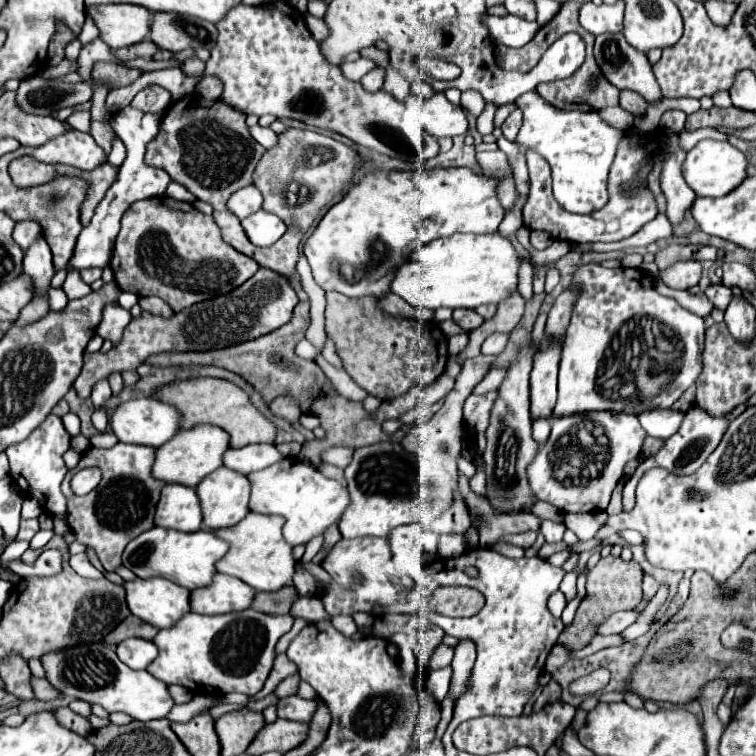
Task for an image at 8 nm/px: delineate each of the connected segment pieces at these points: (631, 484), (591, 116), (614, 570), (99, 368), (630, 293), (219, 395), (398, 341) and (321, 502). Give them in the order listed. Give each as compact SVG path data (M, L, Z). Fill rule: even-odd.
M690 407L688 413L686 413L686 417L684 417L684 423L682 423L682 427L680 427L680 431L678 431L676 435L672 435L670 439L666 439L664 447L662 447L656 455L644 459L644 461L638 465L638 469L634 471L634 475L626 481L624 499L622 499L624 511L634 509L634 501L636 501L634 493L636 493L638 481L642 479L642 475L644 475L648 469L652 469L652 467L662 467L662 469L668 469L670 473L676 473L676 475L690 475L690 473L698 471L700 465L708 459L708 455L710 455L710 453L716 449L716 445L720 443L720 439L722 439L722 435L724 435L726 427L728 427L728 421L726 421L724 417L710 417L706 411L702 411L702 409L698 409L698 407Z
M536 91L524 93L514 103L524 113L524 123L514 143L522 155L536 151L550 163L552 190L558 203L572 213L602 209L608 201L608 169L622 137L620 129L602 121L596 111L558 111L542 101Z
M612 555L602 557L598 561L598 565L588 573L588 581L586 581L588 597L580 603L572 625L562 631L558 643L564 643L572 649L584 649L592 641L592 637L596 637L598 623L606 621L616 611L636 609L640 605L640 601L642 601L642 579L644 579L644 571L640 569L640 565L636 561L626 563L620 557L612 557Z
M260 267L258 273L236 287L234 291L214 297L210 301L196 303L188 309L174 313L174 317L158 317L154 313L142 311L140 317L132 319L124 329L124 335L118 345L114 345L108 353L84 353L84 367L78 375L74 389L80 399L88 399L92 387L100 379L108 379L112 373L124 373L128 369L138 369L150 355L158 355L164 351L214 351L230 345L238 345L242 341L250 341L262 337L292 319L292 311L298 303L298 295L290 285L290 279L274 273L272 269Z
M590 263L590 265L582 265L578 271L576 271L576 275L574 275L574 281L580 281L580 285L582 285L582 293L580 293L580 297L578 297L578 301L576 301L576 305L574 305L574 311L572 311L572 319L570 319L570 325L568 325L568 331L566 331L566 343L564 343L564 349L562 349L562 361L560 361L560 375L558 375L558 401L556 401L556 407L554 407L554 413L552 413L552 417L566 417L566 415L574 415L574 413L590 413L590 411L626 411L628 409L628 413L632 413L632 415L640 415L640 413L644 413L644 411L650 411L650 409L658 409L658 407L672 407L678 399L680 399L680 395L690 387L690 385L694 385L696 383L696 379L698 379L698 375L700 375L700 371L702 371L702 347L704 347L704 319L702 317L698 317L698 315L694 315L694 313L690 313L688 309L684 309L684 307L680 307L674 299L670 299L670 297L664 297L664 295L658 295L656 291L654 291L654 287L652 287L652 277L648 275L648 273L640 273L642 269L624 269L624 267L620 267L620 269L606 269L606 267L602 267L602 265L594 265L594 263ZM642 317L650 317L650 319L654 319L654 321L658 321L658 323L662 323L662 325L666 325L672 333L674 333L674 337L670 337L672 341L668 341L668 343L664 343L664 345L660 345L658 343L658 347L654 347L654 349L648 349L648 359L646 361L634 361L634 355L632 355L632 347L638 347L638 339L642 337L644 339L644 331L640 329L640 319Z
M202 377L202 379L190 379L190 381L176 381L170 385L164 385L156 399L166 401L170 405L176 405L182 413L182 427L192 429L196 425L208 423L224 429L230 435L230 447L240 449L250 443L274 443L278 435L278 427L266 419L250 401L248 393L240 389L232 381L214 379L214 377Z
M326 293L326 333L336 343L336 353L346 373L380 401L396 399L420 383L422 371L430 369L430 381L444 373L448 353L444 337L444 357L432 353L432 333L428 325L402 319L376 309L376 297L352 299L342 293Z
M282 459L276 465L270 465L262 471L248 475L252 483L252 497L250 497L250 509L256 513L268 513L268 515L282 515L286 519L284 523L284 539L296 547L306 545L318 535L324 535L324 531L340 521L340 517L350 507L350 495L348 489L334 481L324 477L316 467L304 463L304 461L292 461Z

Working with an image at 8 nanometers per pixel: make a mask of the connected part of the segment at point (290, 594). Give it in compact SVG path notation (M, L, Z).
M288 585L274 593L256 593L252 609L258 609L260 613L268 613L268 615L284 615L290 613L290 607L296 599L298 599L296 587Z

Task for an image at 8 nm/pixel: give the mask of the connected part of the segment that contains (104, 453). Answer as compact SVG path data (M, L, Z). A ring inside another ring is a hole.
M118 441L110 449L88 449L78 469L96 467L102 471L100 485L90 491L88 495L76 497L70 491L70 477L76 473L76 469L68 471L62 481L62 493L68 497L68 523L76 535L76 541L92 547L96 555L104 561L106 571L116 571L122 565L122 553L126 545L136 539L140 533L154 527L154 513L160 499L160 491L166 485L164 481L156 479L152 475L152 465L156 459L156 449L146 445L132 445Z

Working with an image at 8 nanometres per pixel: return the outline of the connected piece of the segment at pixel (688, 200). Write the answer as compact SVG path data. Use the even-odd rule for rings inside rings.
M668 133L662 139L662 147L666 151L670 151L670 159L664 163L662 175L660 175L662 191L668 201L666 217L670 219L672 225L680 225L684 221L686 211L694 203L696 193L686 185L686 181L682 177L682 163L686 159L686 153L678 147L678 137L674 133Z

